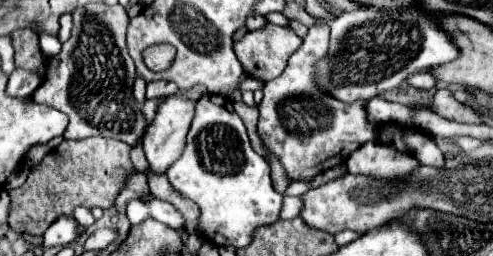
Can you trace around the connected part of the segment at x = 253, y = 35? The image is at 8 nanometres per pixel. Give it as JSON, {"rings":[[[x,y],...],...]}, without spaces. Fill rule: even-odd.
{"rings":[[[266,22],[262,28],[246,32],[244,38],[234,44],[234,52],[238,60],[242,62],[243,71],[249,77],[268,82],[268,80],[278,78],[284,72],[288,58],[292,56],[292,52],[300,48],[300,44],[302,44],[302,38],[292,28],[282,28],[282,26]]]}

